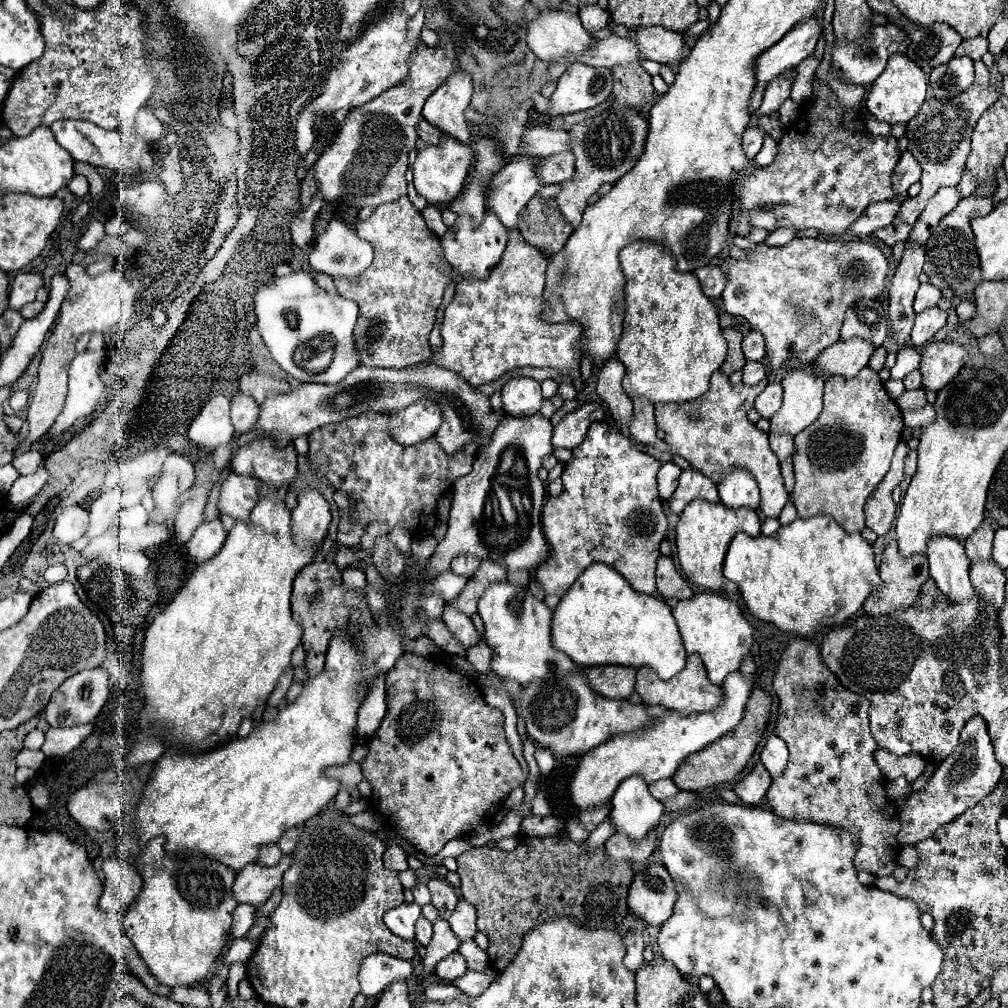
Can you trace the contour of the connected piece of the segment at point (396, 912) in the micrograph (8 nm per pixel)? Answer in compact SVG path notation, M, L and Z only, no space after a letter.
M402 903L400 907L396 909L390 909L386 915L384 915L384 923L386 927L402 937L402 939L408 939L408 941L414 941L414 929L416 929L416 921L420 917L420 905L416 903Z

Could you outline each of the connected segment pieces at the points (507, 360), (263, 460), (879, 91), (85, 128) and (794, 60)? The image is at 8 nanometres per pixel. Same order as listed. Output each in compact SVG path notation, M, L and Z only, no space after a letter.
M508 231L508 247L504 251L502 261L492 269L490 277L488 279L464 277L464 281L456 285L456 295L452 303L446 307L446 315L442 321L442 347L438 351L432 351L426 365L450 369L458 373L464 381L468 381L472 387L498 381L504 373L516 367L554 367L578 375L582 357L580 333L584 333L584 327L576 325L576 321L548 323L542 317L546 309L546 301L542 295L546 263L548 263L546 257L536 247L528 245L518 231Z
M254 439L236 449L230 467L238 475L250 475L280 487L296 477L296 449L294 445L278 449L270 439Z
M892 55L882 75L872 83L872 89L866 99L866 107L878 121L886 121L890 125L908 123L924 103L926 87L928 87L926 75L914 61L910 61L906 55Z
M70 119L56 121L50 129L56 143L62 145L72 159L114 171L126 167L126 145L118 129L100 129L92 123Z
M816 17L800 21L792 33L780 39L778 45L764 51L756 61L756 79L758 83L770 83L774 77L782 75L788 69L796 69L806 57L810 57L822 37L822 25Z

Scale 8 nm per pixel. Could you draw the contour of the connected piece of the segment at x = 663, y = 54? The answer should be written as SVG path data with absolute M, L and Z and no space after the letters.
M640 27L636 29L634 45L642 59L650 59L656 63L672 65L686 55L684 39L680 33L672 33L662 27Z

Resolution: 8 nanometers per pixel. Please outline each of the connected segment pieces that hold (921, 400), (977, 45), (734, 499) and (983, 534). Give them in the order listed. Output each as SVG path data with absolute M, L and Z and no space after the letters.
M916 389L916 391L904 391L898 399L896 399L898 407L904 409L918 409L926 405L926 397L924 397L924 389Z
M974 37L974 39L964 39L960 47L956 49L958 57L972 57L972 61L982 59L982 55L988 51L988 39L986 37Z
M732 469L718 483L718 495L726 507L758 509L760 505L760 493L758 493L756 479L746 469Z
M984 521L964 543L966 555L974 561L986 561L992 559L992 539L994 539L994 529L990 527L988 521Z

